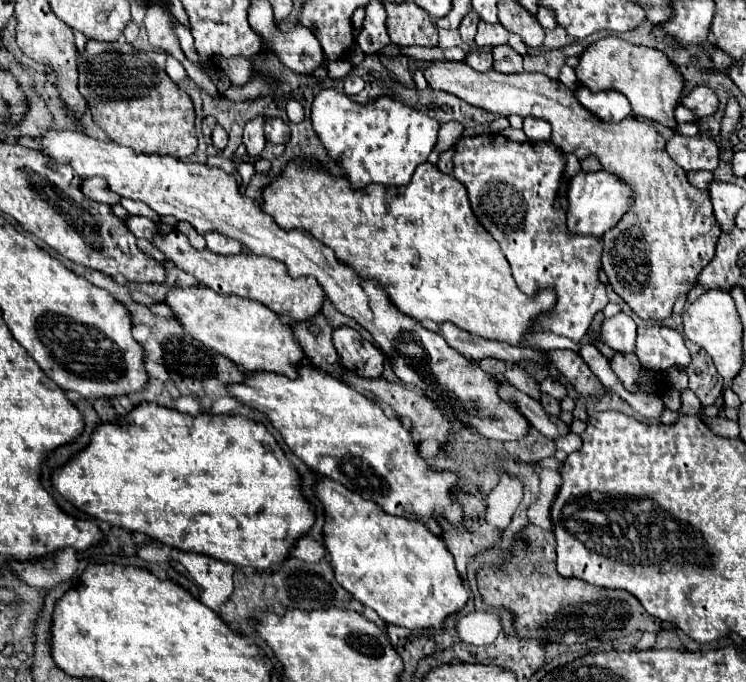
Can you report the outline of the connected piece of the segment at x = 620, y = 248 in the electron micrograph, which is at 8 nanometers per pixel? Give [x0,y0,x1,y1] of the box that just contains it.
[423,61,721,321]

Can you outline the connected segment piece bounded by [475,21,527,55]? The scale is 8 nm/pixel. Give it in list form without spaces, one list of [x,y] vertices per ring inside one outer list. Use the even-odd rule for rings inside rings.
[[[481,21],[479,27],[477,27],[477,35],[475,35],[475,43],[479,47],[495,47],[495,45],[511,45],[513,49],[517,49],[521,55],[525,55],[527,47],[525,43],[513,35],[511,31],[507,31],[505,27],[501,27],[499,23],[491,25],[491,23],[485,23]]]

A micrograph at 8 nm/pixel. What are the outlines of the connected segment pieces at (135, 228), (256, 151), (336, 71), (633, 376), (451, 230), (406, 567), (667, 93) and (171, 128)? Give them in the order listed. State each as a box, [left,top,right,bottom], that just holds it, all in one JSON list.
[[127,215,161,241],[243,117,267,159],[327,61,353,79],[613,353,639,393],[263,161,557,345],[315,477,469,629],[577,37,685,131],[79,41,197,159]]

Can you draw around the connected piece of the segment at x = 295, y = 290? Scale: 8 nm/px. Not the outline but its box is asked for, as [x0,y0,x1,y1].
[153,231,325,323]

